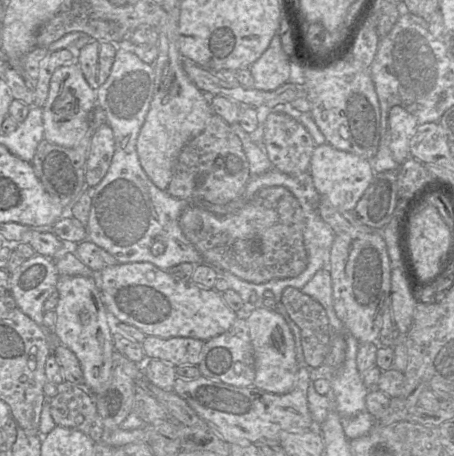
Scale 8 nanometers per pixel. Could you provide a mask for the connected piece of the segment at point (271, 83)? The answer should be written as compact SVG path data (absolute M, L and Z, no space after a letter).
M276 33L266 51L249 67L254 78L254 87L273 91L289 82L290 57L281 45L281 35Z

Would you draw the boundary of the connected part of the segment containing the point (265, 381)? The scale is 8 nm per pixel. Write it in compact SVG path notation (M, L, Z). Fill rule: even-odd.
M266 307L255 309L245 316L254 348L256 369L254 386L274 394L290 392L300 369L296 357L295 338L290 326L280 313Z

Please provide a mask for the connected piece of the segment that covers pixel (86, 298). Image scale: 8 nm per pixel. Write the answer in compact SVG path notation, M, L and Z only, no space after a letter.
M100 274L95 277L60 276L57 291L56 323L53 333L60 344L69 348L78 358L84 377L84 387L96 395L104 391L104 384L113 371L113 325L100 292Z

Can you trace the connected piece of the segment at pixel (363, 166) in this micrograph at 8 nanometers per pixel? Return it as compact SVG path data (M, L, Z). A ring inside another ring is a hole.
M329 143L315 147L309 172L321 197L326 198L337 209L344 211L354 210L374 175L370 160L338 150Z

